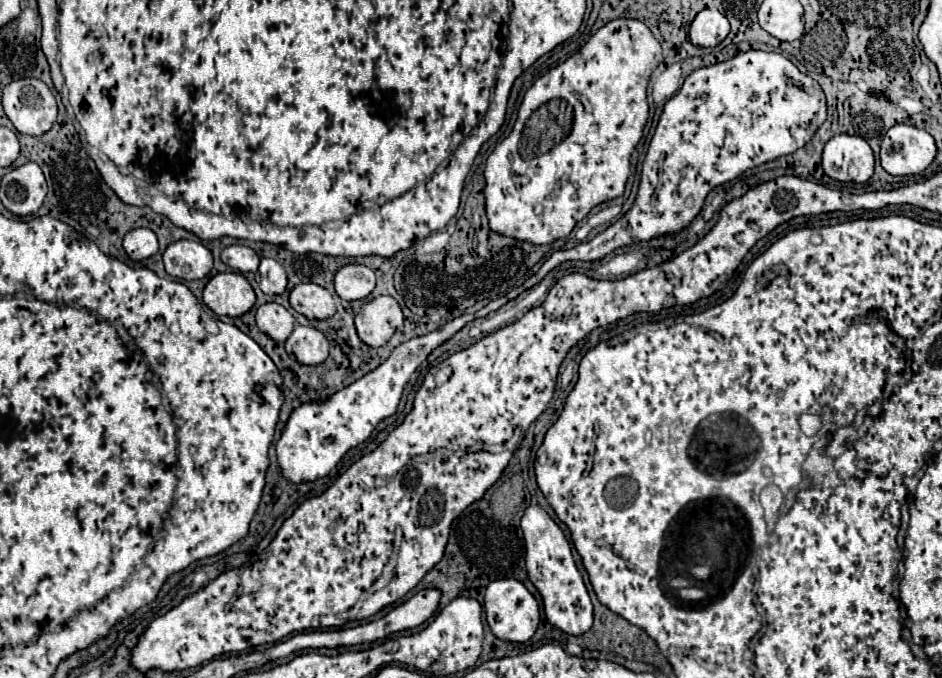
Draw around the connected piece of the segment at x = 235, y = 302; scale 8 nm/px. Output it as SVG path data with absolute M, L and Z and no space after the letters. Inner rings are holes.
M222 272L210 278L204 288L204 304L218 316L242 316L256 302L248 280L238 272Z

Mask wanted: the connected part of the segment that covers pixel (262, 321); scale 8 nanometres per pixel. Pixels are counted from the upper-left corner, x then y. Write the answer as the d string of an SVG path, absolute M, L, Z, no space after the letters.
M266 302L256 312L256 324L260 332L268 334L276 342L284 342L294 330L294 316L276 302Z

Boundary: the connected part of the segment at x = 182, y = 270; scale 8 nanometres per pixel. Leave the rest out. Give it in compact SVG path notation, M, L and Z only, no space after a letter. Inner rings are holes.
M178 240L164 250L164 266L174 278L198 280L212 270L212 252L200 242Z

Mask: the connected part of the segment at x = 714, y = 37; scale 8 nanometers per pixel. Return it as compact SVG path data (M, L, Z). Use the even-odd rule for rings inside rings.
M702 10L690 24L690 42L696 46L718 46L728 34L730 22L718 10Z

